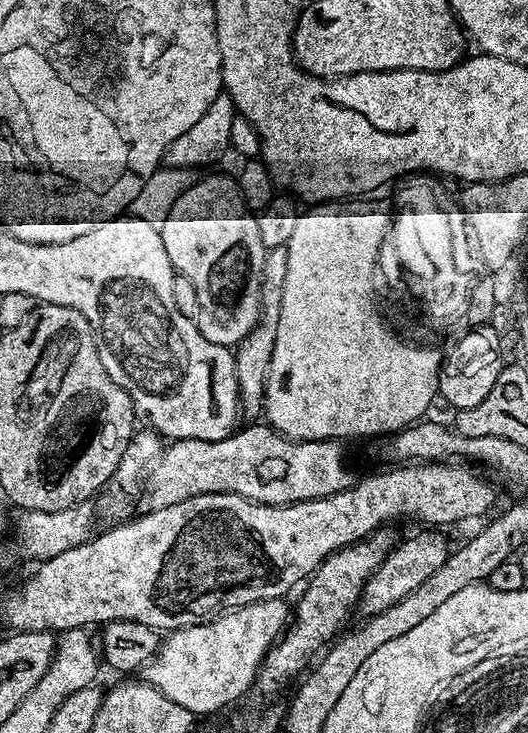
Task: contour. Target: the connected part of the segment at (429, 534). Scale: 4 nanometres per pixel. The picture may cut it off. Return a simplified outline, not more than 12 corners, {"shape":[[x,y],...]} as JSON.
{"shape":[[443,531],[399,541],[360,595],[361,617],[414,594],[446,562]]}

